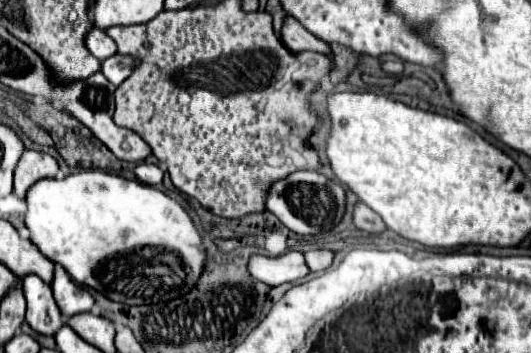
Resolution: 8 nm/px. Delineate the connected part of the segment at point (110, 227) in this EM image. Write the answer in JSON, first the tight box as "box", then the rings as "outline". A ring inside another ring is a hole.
{"box":[25,170,207,306],"outline":[[[85,170],[63,180],[39,180],[27,192],[25,224],[31,232],[31,242],[51,260],[61,264],[69,276],[113,302],[143,306],[179,298],[189,292],[201,270],[205,270],[207,250],[191,216],[173,198],[154,186],[103,172]]]}

